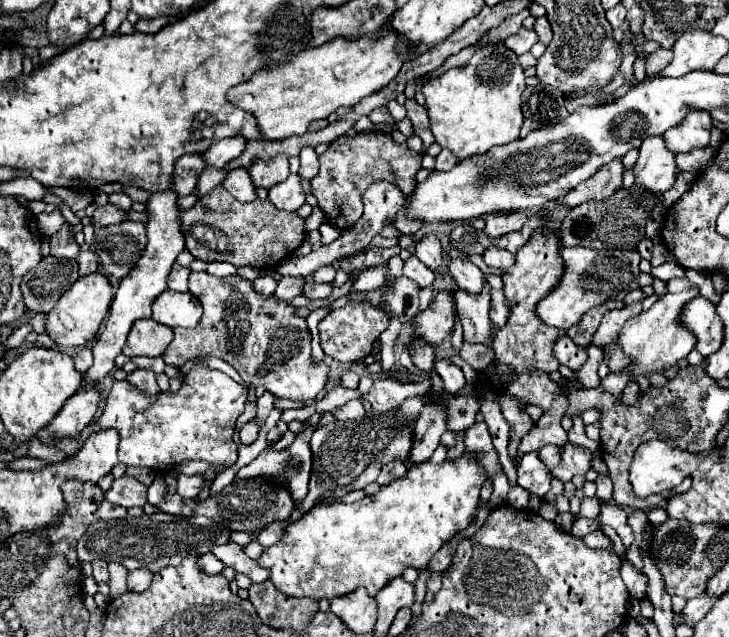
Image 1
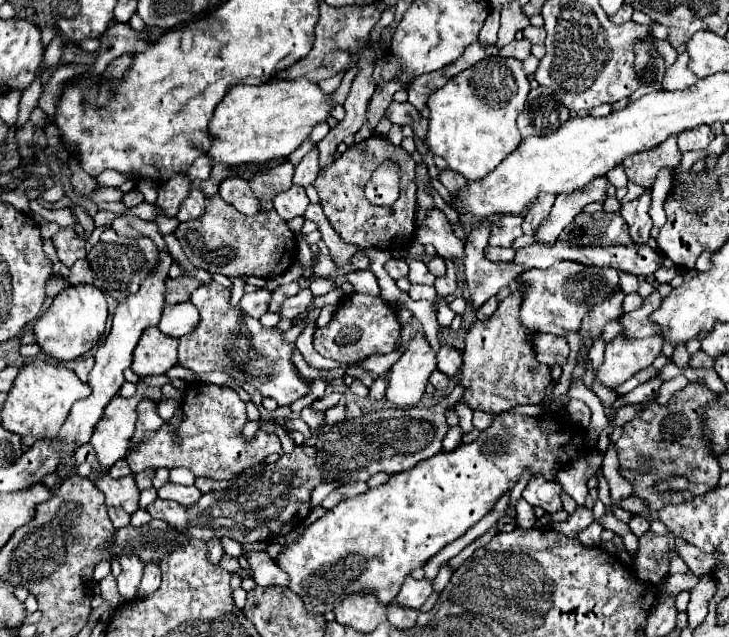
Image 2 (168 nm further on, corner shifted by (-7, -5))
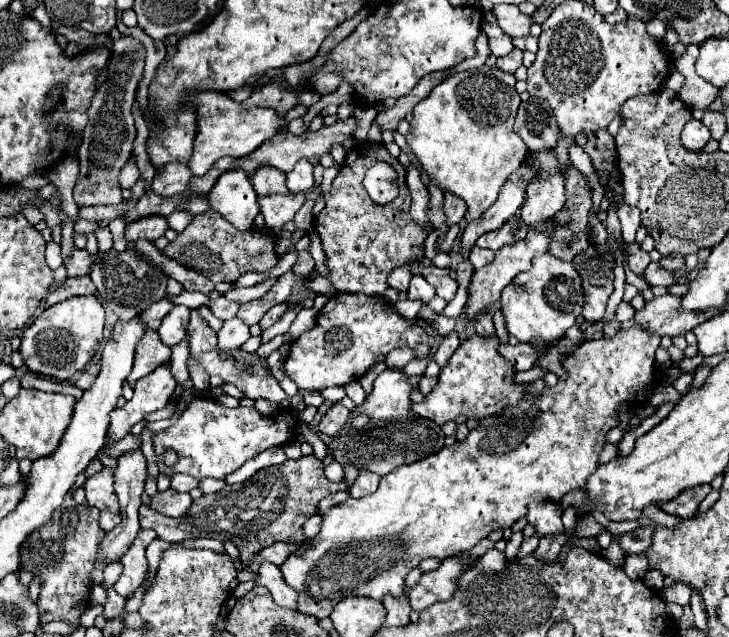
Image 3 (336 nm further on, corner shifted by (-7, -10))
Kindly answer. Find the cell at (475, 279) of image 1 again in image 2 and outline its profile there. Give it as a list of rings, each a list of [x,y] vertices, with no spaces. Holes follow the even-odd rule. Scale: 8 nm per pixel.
[[[439,209],[427,211],[423,223],[419,225],[415,239],[421,245],[433,245],[441,257],[463,257],[465,255],[465,247],[463,247],[465,243],[453,235],[447,217]]]

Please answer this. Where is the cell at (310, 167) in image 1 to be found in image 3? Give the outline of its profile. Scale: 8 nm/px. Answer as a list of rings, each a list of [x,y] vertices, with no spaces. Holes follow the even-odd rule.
[[[301,160],[291,172],[287,172],[287,188],[291,192],[307,192],[313,186],[313,164]]]

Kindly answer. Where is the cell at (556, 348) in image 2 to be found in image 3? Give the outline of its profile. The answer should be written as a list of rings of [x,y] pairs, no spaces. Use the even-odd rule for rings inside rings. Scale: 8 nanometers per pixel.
[[[503,344],[503,346],[499,346],[499,352],[501,352],[501,356],[505,356],[517,370],[531,370],[537,362],[539,362],[539,358],[541,358],[541,350],[537,348],[537,346],[533,346],[533,344],[515,344],[515,346],[511,346],[511,344]]]

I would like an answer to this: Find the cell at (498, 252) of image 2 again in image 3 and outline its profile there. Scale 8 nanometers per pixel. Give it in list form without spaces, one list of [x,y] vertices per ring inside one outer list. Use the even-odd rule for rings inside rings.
[[[473,248],[471,250],[471,254],[469,254],[469,260],[471,260],[471,264],[479,270],[479,268],[483,268],[485,264],[489,264],[491,260],[493,260],[493,256],[495,256],[495,252],[489,252],[489,250],[483,250],[483,248]]]

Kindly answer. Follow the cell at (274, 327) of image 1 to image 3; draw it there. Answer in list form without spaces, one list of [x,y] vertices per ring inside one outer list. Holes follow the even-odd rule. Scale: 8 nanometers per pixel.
[[[191,310],[191,322],[189,322],[189,352],[191,358],[197,360],[209,376],[217,374],[225,382],[237,386],[247,398],[267,398],[271,402],[281,404],[285,400],[285,392],[279,386],[279,382],[273,378],[271,370],[267,368],[267,360],[257,356],[255,352],[245,352],[241,348],[235,348],[231,352],[223,352],[217,348],[217,332],[207,324],[207,320],[199,314],[199,310]]]

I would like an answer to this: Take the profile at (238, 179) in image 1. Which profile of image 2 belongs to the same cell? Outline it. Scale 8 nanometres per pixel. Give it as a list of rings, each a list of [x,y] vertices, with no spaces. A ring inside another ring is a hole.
[[[239,175],[221,181],[219,197],[225,199],[225,203],[233,205],[243,215],[255,215],[259,211],[259,199],[249,189],[249,181]]]

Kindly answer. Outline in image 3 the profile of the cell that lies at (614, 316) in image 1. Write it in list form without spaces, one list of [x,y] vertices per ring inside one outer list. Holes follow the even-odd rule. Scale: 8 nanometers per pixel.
[[[659,296],[645,302],[645,308],[635,314],[635,326],[655,332],[659,336],[685,336],[697,324],[709,320],[713,312],[685,312],[679,296]]]

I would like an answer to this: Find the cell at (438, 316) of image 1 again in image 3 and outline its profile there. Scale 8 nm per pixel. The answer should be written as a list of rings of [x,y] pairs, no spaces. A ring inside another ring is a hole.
[[[401,368],[383,370],[373,392],[367,396],[361,408],[355,408],[355,414],[369,414],[371,422],[399,420],[411,412],[411,392],[415,388],[409,384],[409,376]]]

